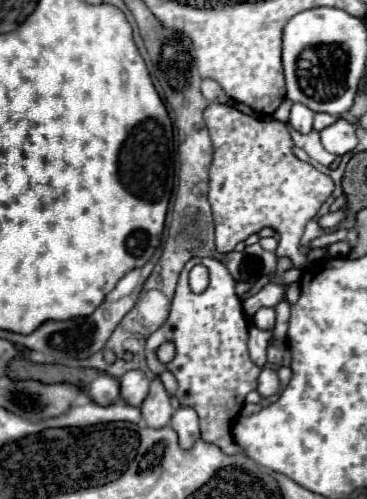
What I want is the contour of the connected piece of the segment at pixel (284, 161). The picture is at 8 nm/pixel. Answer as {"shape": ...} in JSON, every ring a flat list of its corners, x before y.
{"shape":[[216,102,204,110,204,122,214,144,208,200,216,224,216,250,232,252,238,242,268,226,280,234,278,256,288,256,302,270,306,256,300,250,300,238,304,226,332,194,332,178,294,156,294,142,284,122,264,122]]}

